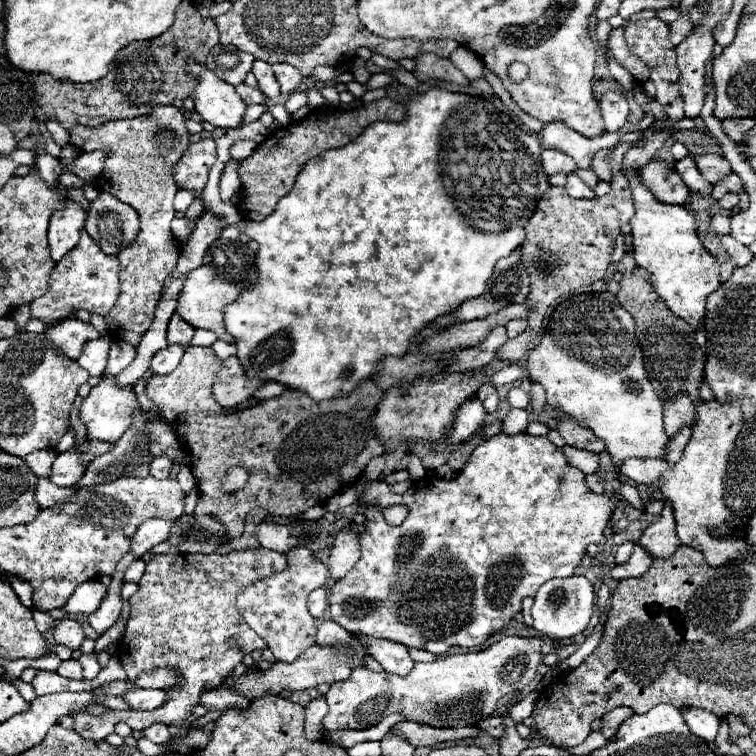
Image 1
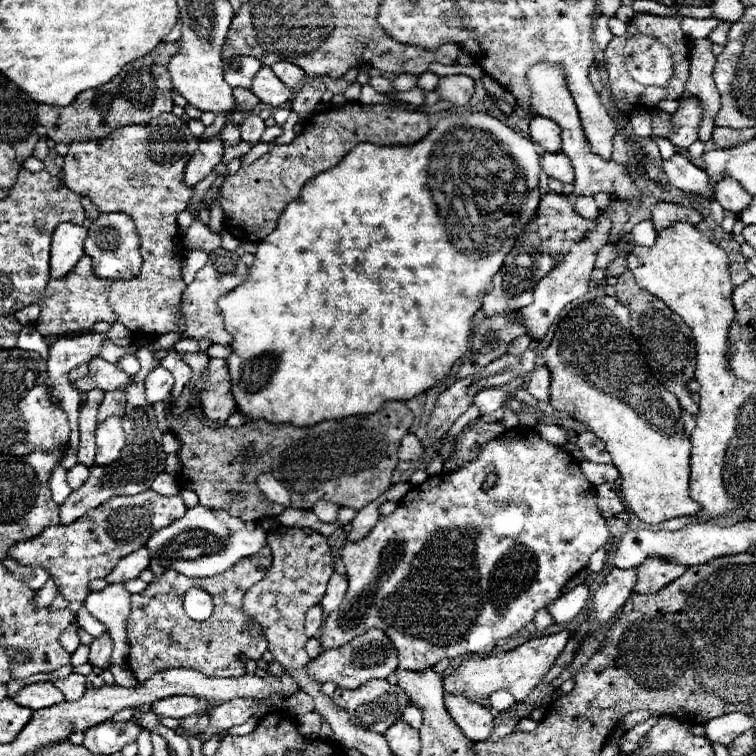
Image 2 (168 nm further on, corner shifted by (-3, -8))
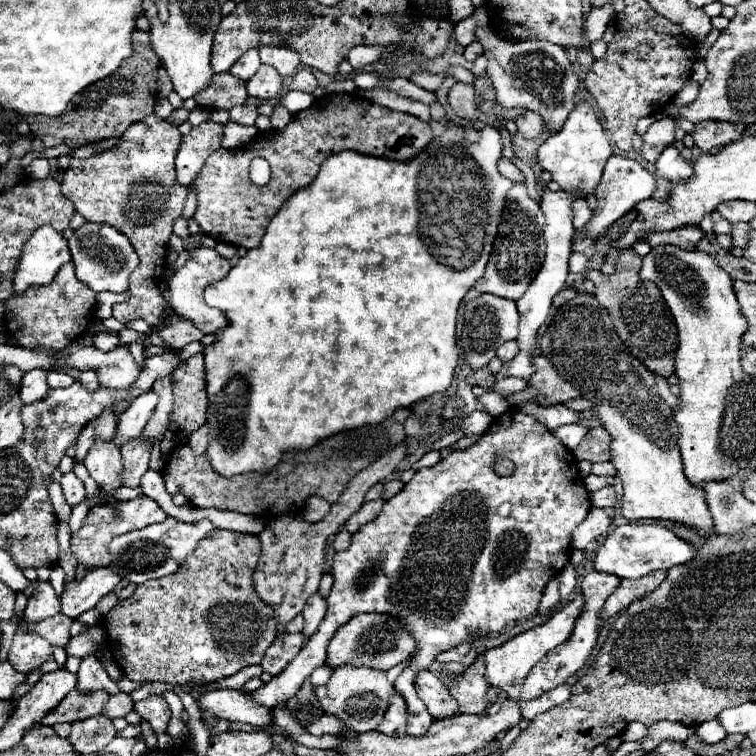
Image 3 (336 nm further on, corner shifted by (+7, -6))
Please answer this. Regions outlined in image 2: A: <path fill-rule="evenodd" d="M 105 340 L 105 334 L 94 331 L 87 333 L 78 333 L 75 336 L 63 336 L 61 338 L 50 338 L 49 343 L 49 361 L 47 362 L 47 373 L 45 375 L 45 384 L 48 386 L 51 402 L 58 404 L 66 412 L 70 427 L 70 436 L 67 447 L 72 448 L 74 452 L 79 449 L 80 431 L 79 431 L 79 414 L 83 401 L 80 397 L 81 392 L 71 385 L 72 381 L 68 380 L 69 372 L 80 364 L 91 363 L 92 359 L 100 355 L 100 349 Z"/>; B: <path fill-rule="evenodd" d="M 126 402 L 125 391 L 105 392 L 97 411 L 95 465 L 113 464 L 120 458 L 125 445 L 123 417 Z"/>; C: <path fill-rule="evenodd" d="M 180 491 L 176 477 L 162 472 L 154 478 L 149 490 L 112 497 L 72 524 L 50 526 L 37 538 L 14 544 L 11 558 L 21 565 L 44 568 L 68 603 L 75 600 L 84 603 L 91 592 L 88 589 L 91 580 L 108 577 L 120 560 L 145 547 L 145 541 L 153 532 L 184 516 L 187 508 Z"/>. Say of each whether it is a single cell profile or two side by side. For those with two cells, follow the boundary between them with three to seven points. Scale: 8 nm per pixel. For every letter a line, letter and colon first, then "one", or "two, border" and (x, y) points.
A: one
B: two, border (122, 417), (111, 415), (102, 422), (97, 423)
C: two, border (150, 489), (164, 496), (178, 495)

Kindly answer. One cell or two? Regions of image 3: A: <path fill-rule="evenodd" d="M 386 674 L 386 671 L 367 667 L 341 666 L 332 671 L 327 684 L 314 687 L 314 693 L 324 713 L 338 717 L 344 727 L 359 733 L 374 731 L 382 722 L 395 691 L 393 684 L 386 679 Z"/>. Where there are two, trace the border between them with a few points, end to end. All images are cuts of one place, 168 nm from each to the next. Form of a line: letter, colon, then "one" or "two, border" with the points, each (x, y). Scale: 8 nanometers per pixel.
A: one

